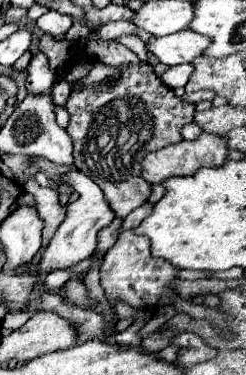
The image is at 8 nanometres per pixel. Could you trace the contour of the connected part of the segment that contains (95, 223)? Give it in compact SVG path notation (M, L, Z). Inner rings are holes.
M70 171L70 173L64 173L62 179L74 189L78 191L78 200L69 203L68 215L64 219L64 223L58 227L54 239L50 241L50 245L46 247L40 263L38 263L38 273L40 275L48 275L52 271L58 271L58 269L72 269L74 265L78 265L80 261L84 261L86 257L92 255L94 247L96 247L96 237L98 237L98 231L102 227L106 227L116 215L112 213L108 201L104 201L104 195L100 191L100 187L94 185L92 179L88 179L84 173L80 171Z

